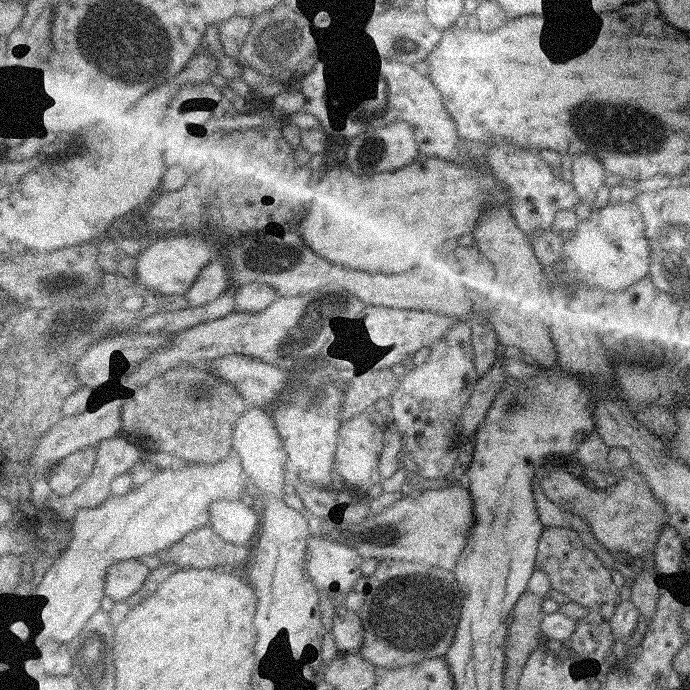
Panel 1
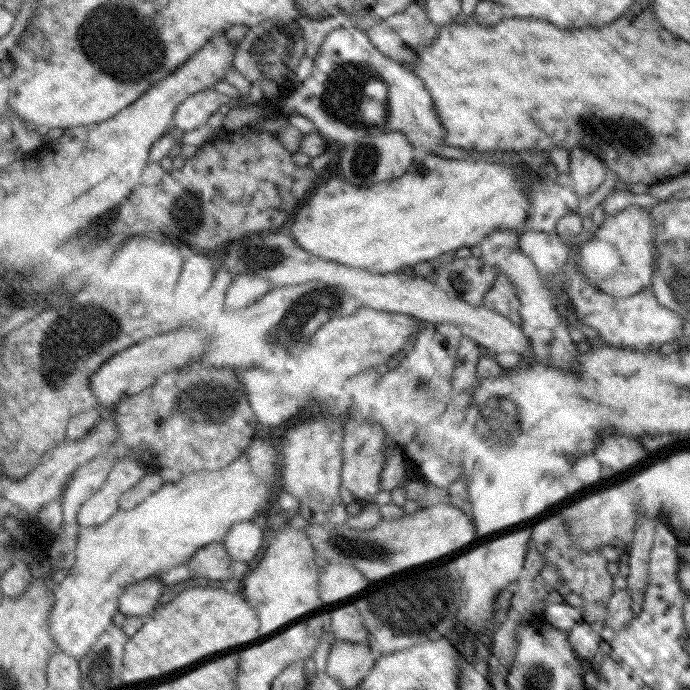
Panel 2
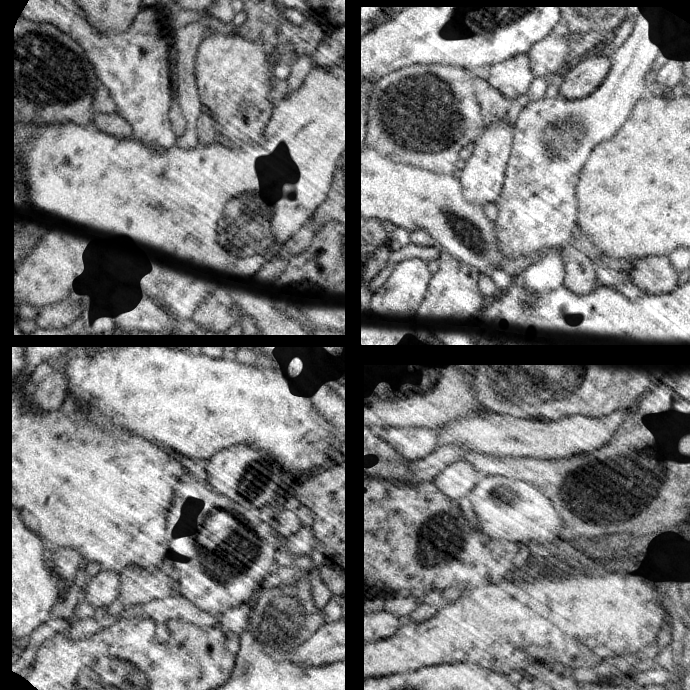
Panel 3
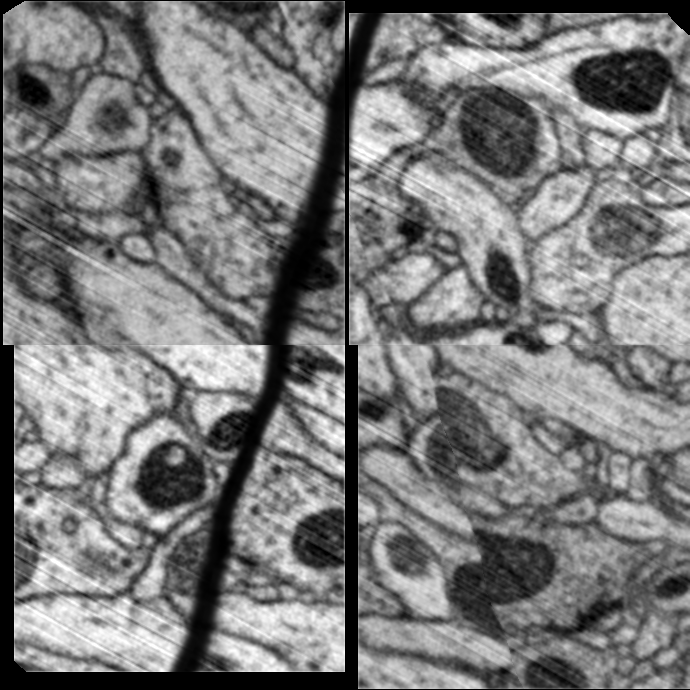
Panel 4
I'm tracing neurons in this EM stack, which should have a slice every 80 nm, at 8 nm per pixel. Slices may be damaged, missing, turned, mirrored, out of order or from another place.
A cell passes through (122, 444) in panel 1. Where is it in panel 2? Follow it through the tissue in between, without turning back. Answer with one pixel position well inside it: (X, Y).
(129, 472)

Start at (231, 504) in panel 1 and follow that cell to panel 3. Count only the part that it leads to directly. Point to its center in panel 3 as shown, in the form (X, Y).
(549, 271)

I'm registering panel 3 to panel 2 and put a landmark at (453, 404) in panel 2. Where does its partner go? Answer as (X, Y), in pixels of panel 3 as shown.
(277, 260)

